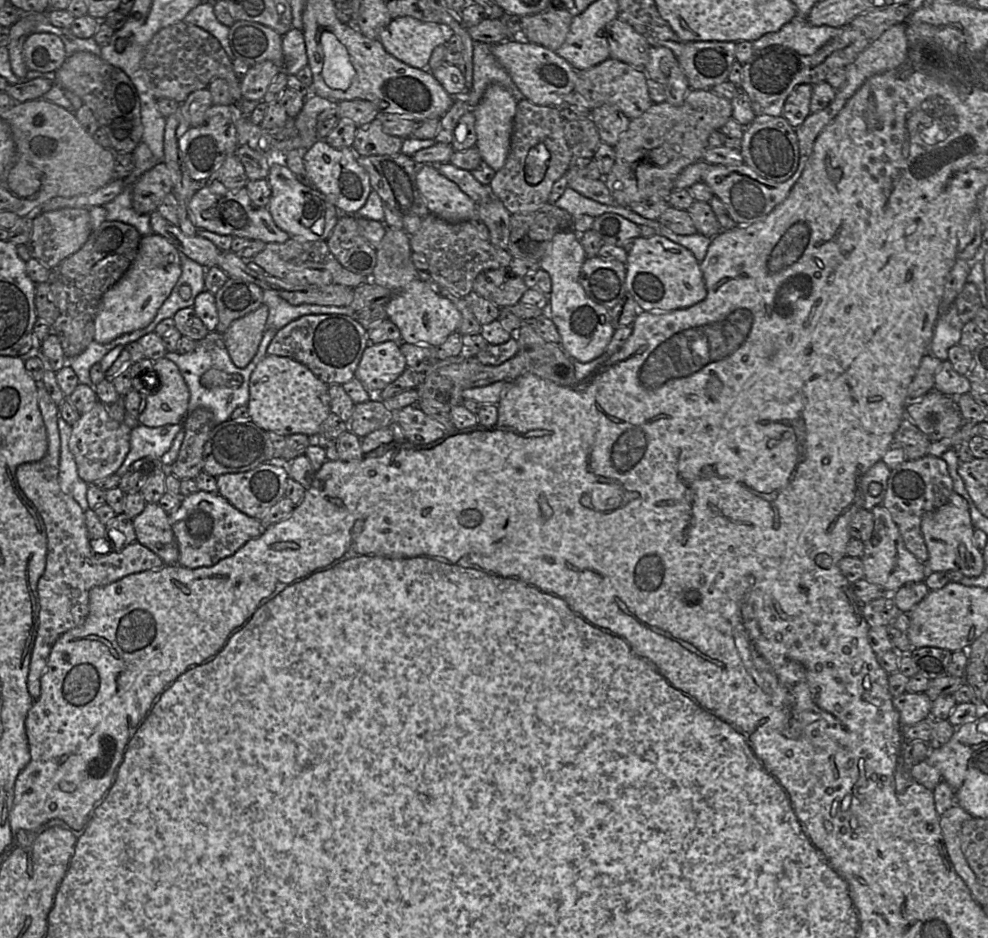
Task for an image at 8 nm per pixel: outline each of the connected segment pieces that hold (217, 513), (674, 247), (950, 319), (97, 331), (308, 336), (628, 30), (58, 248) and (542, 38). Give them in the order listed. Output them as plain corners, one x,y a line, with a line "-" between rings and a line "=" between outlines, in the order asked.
202,490
184,497
180,507
168,516
179,549
177,564
186,568
213,566
263,531
258,519
240,512
218,493
=
661,235
639,237
631,243
626,267
626,293
634,298
639,311
669,312
702,301
707,289
700,263
687,248
=
953,303
941,313
936,322
929,347
930,353
941,361
948,360
949,349
959,344
963,326
=
157,234
143,236
131,266
100,300
94,320
94,341
106,344
121,335
148,326
171,294
181,273
177,247
=
309,314
279,329
267,348
267,354
289,357
302,363
327,385
343,385
355,378
356,368
369,343
367,329
353,314
=
617,18
607,25
610,57
643,69
649,60
650,44
630,24
=
62,208
33,217
31,235
25,245
32,259
52,269
77,252
85,244
91,232
89,209
=
551,7
543,12
526,15
520,20
520,37
557,51
565,42
575,11

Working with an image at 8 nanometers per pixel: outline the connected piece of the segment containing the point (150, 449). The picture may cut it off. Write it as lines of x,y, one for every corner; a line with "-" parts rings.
182,423
147,427
141,424
131,428
130,450
116,474
121,478
136,460
144,457
160,459
171,447

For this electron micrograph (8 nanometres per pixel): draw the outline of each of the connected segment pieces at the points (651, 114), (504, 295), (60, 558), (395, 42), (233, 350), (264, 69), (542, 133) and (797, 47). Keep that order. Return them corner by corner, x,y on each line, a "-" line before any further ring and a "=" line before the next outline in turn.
691,89
683,104
673,106
668,102
654,103
640,117
630,119
628,129
620,135
615,151
615,162
609,174
603,176
604,183
616,203
628,207
632,203
648,199
667,200
674,191
674,182
687,166
703,160
708,148
708,138
714,130
719,130
732,117
731,100
715,94
711,89
=
508,267
483,271
473,284
474,292
499,308
519,303
527,289
523,277
513,274
=
37,382
38,405
43,418
47,434
47,452
37,462
24,463
16,469
16,480
27,498
34,504
43,520
47,534
46,567
37,585
37,594
40,605
39,627
32,650
29,671
27,676
27,690
33,701
40,696
40,676
47,665
51,649
58,638
67,631
81,626
89,614
90,591
99,586
106,586
118,581
125,576
143,572
146,570
158,570
165,564
154,552
135,541
123,550
110,551
107,555
96,554
91,545
85,521
85,512
79,504
69,495
62,492
59,485
59,458
60,458
60,436
58,430
59,411
41,382
=
413,17
392,19
379,35
384,49
401,62
426,69
433,50
446,43
446,28
438,23
425,23
=
262,304
255,311
233,321
222,334
226,349
239,367
246,367
255,356
265,330
269,309
=
271,61
251,66
240,80
241,94
244,99
262,101
269,85
281,69
=
526,98
517,103
509,154
505,165
496,172
489,184
492,194
503,203
509,213
529,213
548,203
553,184
574,165
575,159
565,140
566,121
554,106
535,105
=
796,15
777,32
761,36
752,42
754,52
769,46
779,45
800,55
815,54
827,42
840,33
840,28
812,26
804,16

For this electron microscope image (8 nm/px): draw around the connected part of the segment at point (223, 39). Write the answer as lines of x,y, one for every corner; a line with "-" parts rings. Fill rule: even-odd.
204,2
200,4
194,8
183,21
209,32
220,42
231,61
236,59
229,44
228,35
230,28
220,23
216,18
214,13
214,3

